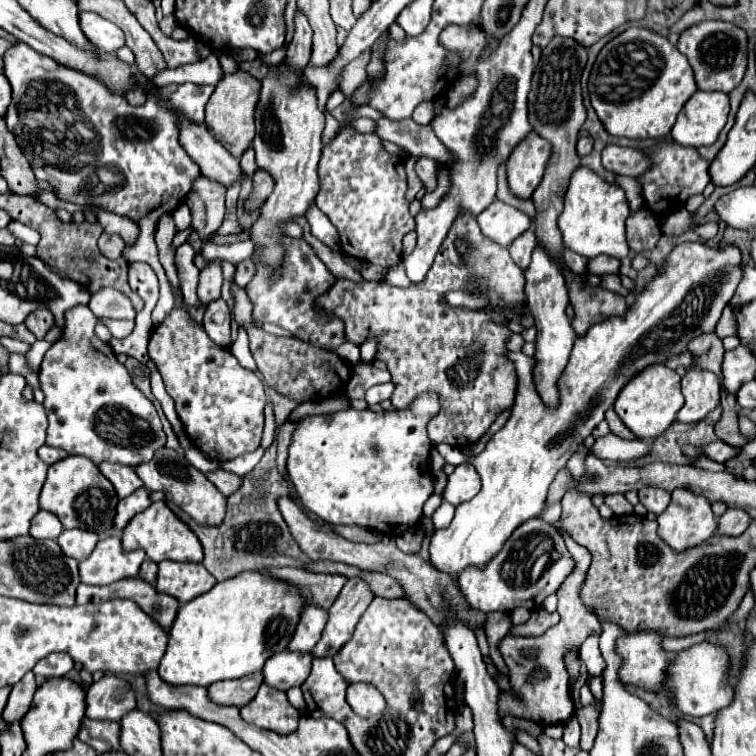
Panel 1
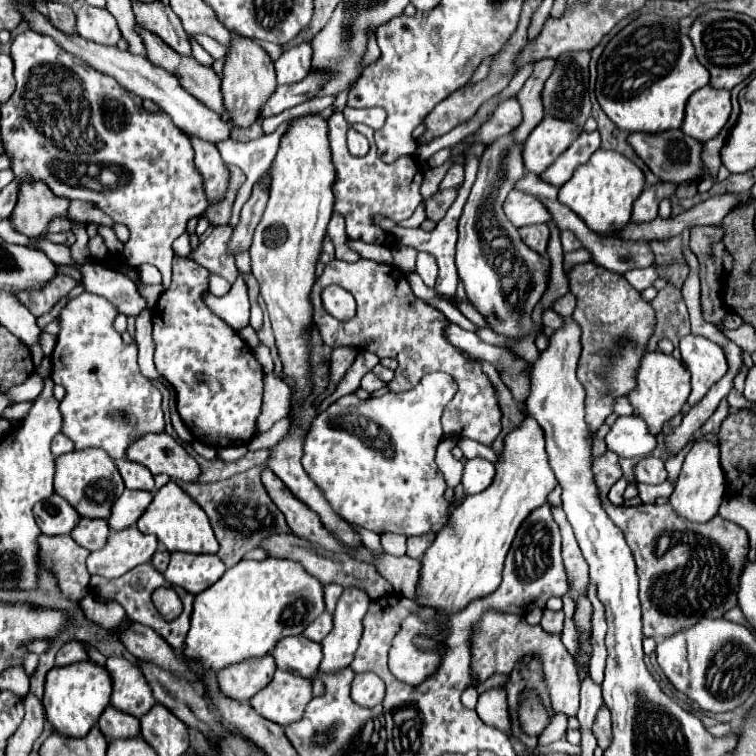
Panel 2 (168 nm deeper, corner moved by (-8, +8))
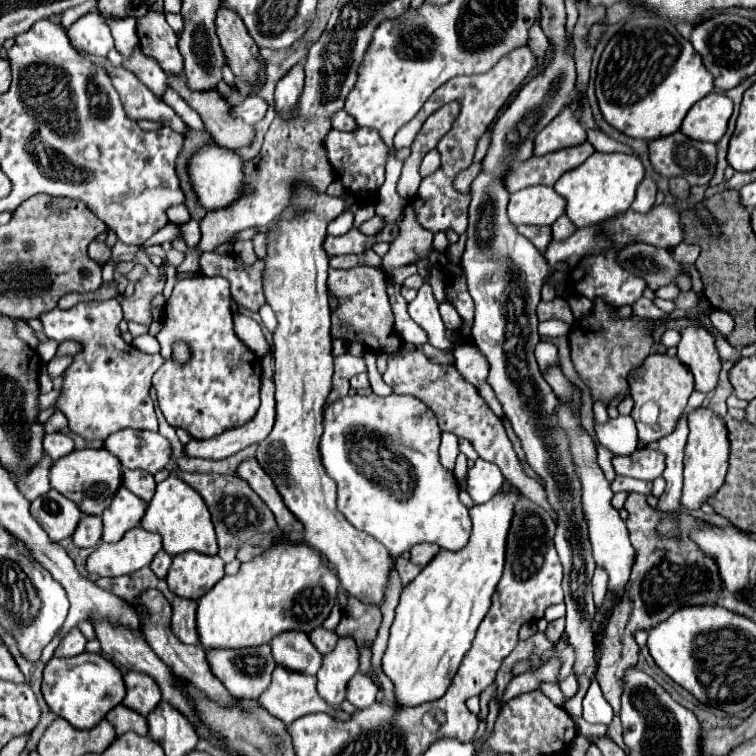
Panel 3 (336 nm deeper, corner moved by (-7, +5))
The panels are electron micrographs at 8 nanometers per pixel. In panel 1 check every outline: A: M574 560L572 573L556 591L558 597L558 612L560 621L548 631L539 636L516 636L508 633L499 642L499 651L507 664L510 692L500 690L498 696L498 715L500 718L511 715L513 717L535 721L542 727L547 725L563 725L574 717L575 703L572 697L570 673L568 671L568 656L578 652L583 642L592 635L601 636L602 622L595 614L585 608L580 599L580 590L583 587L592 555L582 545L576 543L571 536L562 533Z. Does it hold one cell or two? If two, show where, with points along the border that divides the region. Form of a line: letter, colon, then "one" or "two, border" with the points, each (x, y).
A: one

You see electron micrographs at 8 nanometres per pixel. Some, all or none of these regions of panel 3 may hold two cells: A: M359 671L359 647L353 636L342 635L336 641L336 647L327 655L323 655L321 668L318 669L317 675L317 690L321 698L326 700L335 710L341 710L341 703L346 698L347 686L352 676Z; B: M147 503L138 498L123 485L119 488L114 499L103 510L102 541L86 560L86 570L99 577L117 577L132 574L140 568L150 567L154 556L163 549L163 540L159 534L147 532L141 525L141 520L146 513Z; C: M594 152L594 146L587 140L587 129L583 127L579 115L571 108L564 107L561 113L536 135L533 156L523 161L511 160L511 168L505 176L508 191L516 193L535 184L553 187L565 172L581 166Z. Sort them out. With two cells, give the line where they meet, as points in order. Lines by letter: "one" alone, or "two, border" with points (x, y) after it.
A: one
B: two, border (140, 525), (131, 527), (116, 541), (102, 541)
C: two, border (586, 140), (577, 145), (563, 147), (543, 155), (533, 155)

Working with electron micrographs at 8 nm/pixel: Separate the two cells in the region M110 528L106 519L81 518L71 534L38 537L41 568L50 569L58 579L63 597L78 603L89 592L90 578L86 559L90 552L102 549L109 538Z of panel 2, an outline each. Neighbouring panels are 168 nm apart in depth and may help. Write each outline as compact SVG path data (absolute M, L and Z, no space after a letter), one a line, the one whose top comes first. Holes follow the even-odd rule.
M81 518L77 526L71 531L75 543L89 552L102 549L109 538L110 528L106 519Z
M42 534L38 537L38 544L41 568L50 569L54 573L63 597L78 603L89 592L89 583L92 577L86 566L86 559L90 555L88 549L75 543L71 534L57 536Z

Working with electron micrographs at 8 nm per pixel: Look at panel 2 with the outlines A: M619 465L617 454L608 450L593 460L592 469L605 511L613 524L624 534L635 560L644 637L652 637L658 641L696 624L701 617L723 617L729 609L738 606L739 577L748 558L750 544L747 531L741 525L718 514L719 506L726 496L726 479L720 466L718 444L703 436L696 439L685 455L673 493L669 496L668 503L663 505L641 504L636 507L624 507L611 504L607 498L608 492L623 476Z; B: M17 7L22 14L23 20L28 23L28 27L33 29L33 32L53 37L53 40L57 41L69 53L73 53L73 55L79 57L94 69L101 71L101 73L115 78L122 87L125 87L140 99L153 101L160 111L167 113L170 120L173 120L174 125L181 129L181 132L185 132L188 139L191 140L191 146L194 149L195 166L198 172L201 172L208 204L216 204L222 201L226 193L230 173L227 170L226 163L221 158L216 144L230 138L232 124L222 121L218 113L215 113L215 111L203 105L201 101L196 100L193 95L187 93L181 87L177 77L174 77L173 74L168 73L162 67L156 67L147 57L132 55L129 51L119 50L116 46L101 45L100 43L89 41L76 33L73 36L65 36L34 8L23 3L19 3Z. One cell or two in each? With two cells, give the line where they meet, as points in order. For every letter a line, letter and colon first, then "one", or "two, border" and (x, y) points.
A: two, border (667, 503), (679, 515), (697, 522), (704, 522), (718, 514)
B: two, border (187, 134), (198, 136), (215, 144)

